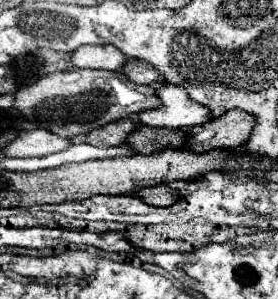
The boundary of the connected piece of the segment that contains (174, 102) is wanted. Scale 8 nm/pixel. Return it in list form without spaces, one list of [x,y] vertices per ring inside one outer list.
[[[157,85],[155,95],[161,99],[161,107],[137,113],[137,121],[149,127],[169,127],[169,129],[183,129],[203,125],[211,119],[211,111],[205,105],[197,105],[189,101],[185,89],[177,85]]]

